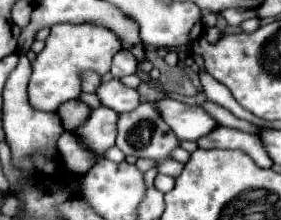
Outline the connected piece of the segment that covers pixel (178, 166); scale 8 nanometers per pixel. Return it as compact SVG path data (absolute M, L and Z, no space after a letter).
M140 103L134 111L122 113L118 117L118 137L116 137L116 147L120 147L126 155L134 157L146 157L146 159L156 159L158 161L158 171L170 177L178 177L184 169L182 163L170 159L170 151L180 145L178 137L170 131L170 127L164 123L164 119L158 115L154 103Z

